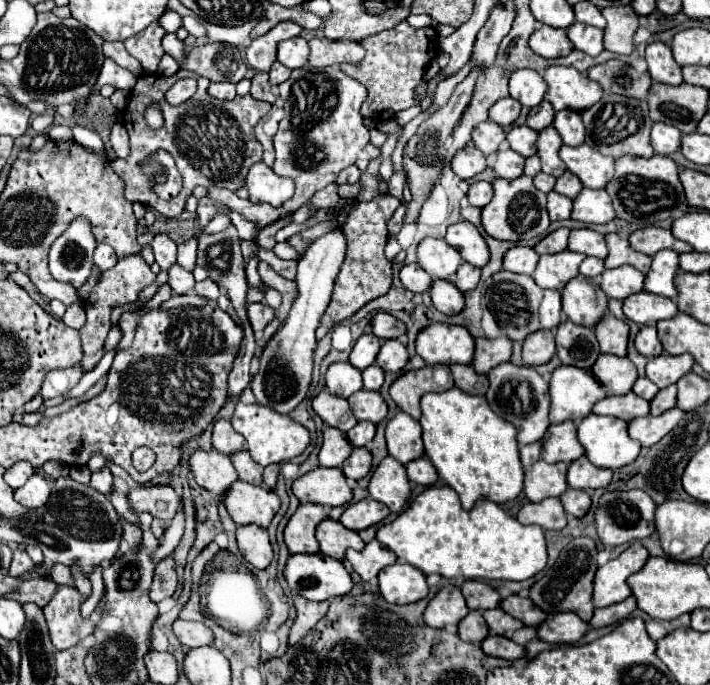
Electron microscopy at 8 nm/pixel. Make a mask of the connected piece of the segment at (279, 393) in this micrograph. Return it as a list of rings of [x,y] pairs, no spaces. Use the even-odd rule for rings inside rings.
[[[341,229],[329,231],[325,237],[317,239],[307,251],[305,257],[299,261],[297,269],[297,287],[299,297],[293,303],[289,319],[277,331],[277,335],[267,343],[259,357],[259,371],[251,381],[251,389],[255,401],[259,405],[271,407],[281,415],[289,415],[307,395],[311,385],[311,369],[313,369],[313,351],[315,351],[315,329],[331,301],[333,281],[337,277],[337,269],[345,257],[345,237]]]

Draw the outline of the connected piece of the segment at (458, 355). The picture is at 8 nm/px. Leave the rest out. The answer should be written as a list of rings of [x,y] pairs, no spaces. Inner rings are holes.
[[[433,323],[417,335],[417,353],[427,365],[471,365],[475,341],[465,327]]]

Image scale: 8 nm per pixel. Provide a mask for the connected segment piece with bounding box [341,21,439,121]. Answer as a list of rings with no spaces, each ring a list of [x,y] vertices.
[[[403,21],[393,29],[361,39],[361,45],[367,51],[365,59],[355,65],[345,63],[341,65],[341,69],[367,87],[367,99],[361,107],[364,118],[374,121],[393,119],[396,113],[415,104],[415,89],[423,81],[423,67],[425,63],[433,61],[439,51],[437,31],[433,27],[415,29],[407,21]]]

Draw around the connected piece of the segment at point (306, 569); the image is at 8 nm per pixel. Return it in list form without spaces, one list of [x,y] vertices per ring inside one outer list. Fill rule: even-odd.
[[[321,553],[291,555],[285,567],[285,579],[293,595],[301,595],[309,601],[325,601],[347,595],[353,589],[353,579],[345,565]]]

